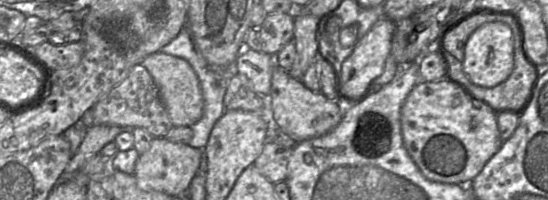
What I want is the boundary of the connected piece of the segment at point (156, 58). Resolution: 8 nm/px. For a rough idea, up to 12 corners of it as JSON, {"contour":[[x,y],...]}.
{"contour":[[156,52],[141,64],[174,127],[201,119],[202,89],[185,59]]}

